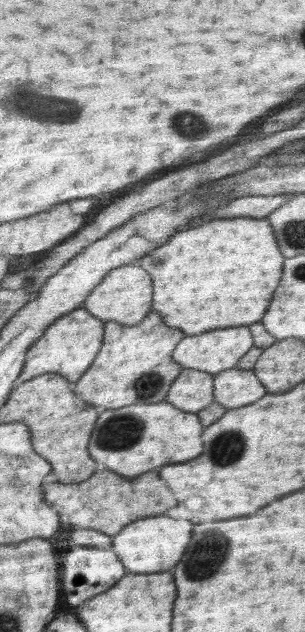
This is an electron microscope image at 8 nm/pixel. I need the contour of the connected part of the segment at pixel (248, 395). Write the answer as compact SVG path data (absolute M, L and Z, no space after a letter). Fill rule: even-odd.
M231 368L215 375L213 398L223 408L237 409L257 402L267 394L252 370Z

